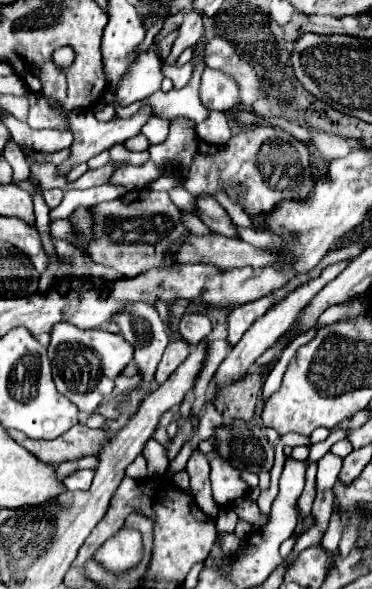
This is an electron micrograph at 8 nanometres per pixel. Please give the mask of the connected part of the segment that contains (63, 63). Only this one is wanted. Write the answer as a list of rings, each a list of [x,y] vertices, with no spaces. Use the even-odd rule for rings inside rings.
[[[71,46],[57,48],[57,50],[53,52],[53,56],[51,56],[51,62],[53,62],[53,64],[59,68],[59,70],[69,68],[69,66],[73,64],[73,60],[75,60],[75,50],[73,50]]]

